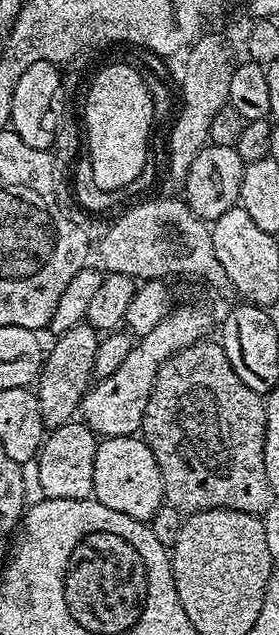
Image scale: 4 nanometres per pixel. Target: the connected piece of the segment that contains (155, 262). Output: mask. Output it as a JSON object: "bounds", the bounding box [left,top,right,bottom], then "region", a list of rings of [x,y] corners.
{"bounds":[99,197,231,294],"region":[[[155,197],[152,201],[143,201],[140,205],[133,206],[132,209],[124,208],[124,213],[104,231],[103,238],[99,241],[99,257],[104,265],[102,268],[107,273],[129,275],[140,282],[167,279],[170,278],[170,273],[192,273],[195,277],[204,277],[217,292],[230,294],[231,280],[225,275],[225,267],[221,267],[213,251],[210,224],[195,216],[186,200],[176,197]]]}

